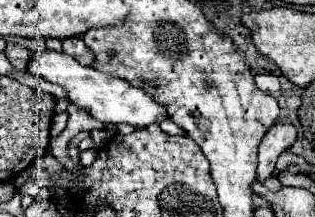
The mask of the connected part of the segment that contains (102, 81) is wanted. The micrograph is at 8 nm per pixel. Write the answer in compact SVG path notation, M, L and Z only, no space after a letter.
M41 51L33 57L29 71L35 73L37 77L63 85L67 89L69 101L75 103L81 109L87 109L87 113L91 117L95 117L101 123L129 123L133 127L149 127L149 125L159 125L161 121L169 121L169 113L167 109L163 109L163 105L159 105L153 97L147 97L147 93L143 93L143 89L133 87L129 81L119 81L119 77L111 77L109 73L99 73L93 67L85 67L79 65L73 57L69 57L63 51Z

